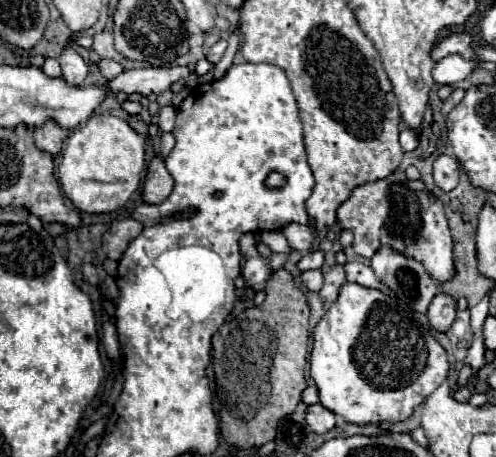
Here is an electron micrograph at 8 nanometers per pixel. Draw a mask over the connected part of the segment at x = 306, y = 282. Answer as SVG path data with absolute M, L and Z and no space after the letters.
M307 270L301 274L301 282L309 292L319 292L323 286L323 274L321 270Z

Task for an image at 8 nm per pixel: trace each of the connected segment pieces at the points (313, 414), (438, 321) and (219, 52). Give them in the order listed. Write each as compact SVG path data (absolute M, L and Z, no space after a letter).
M321 404L307 406L305 420L307 420L307 424L309 424L317 434L329 432L329 430L333 430L333 426L335 426L335 414L329 412L327 408L323 408Z
M437 294L429 304L427 312L431 328L435 328L437 332L447 332L455 320L455 312L457 312L455 300L447 294Z
M219 40L217 44L213 44L213 46L209 48L209 52L207 52L205 58L207 58L211 64L217 64L217 62L223 58L225 50L227 50L227 42L225 42L225 40Z

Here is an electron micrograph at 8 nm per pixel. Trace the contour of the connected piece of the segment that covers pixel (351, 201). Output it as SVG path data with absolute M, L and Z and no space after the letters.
M401 170L355 188L353 194L337 208L337 222L343 230L353 232L353 250L363 258L371 258L377 248L389 246L395 252L421 262L429 276L439 284L449 282L455 276L453 240L443 204L421 180L409 180Z

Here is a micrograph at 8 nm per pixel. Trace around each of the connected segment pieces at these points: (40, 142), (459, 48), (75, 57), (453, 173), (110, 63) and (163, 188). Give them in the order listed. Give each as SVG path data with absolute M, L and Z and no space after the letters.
M49 120L43 128L33 130L33 136L35 136L37 148L41 148L43 152L49 152L51 156L57 156L63 150L63 142L67 138L67 132L59 124Z
M453 34L453 36L441 40L431 50L431 58L433 60L441 60L447 54L467 54L471 40L473 40L473 36L469 36L469 34Z
M71 46L63 48L63 52L59 56L59 64L61 64L61 70L63 70L63 78L69 84L73 84L73 86L83 84L83 80L87 76L87 64Z
M439 154L435 158L435 164L433 164L433 178L435 178L435 184L449 192L453 190L457 184L459 184L459 160L455 156L449 156L449 154Z
M99 60L97 68L99 68L99 72L101 72L107 80L111 80L111 78L115 76L115 68L121 68L121 64L117 64L115 60Z
M153 156L147 168L145 184L143 184L143 200L147 204L161 204L173 190L173 178L165 168L161 156Z

